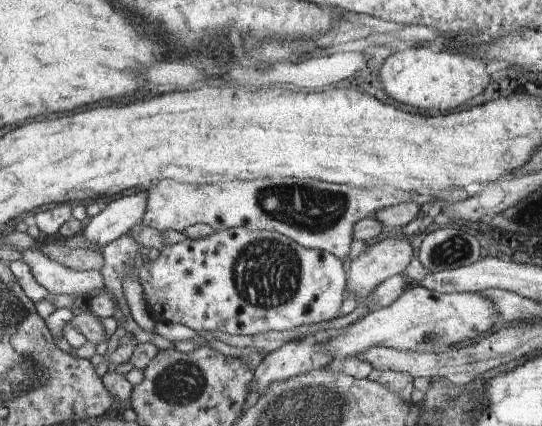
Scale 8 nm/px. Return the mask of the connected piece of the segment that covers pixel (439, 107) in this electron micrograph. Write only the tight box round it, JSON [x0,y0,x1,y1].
[381,46,489,114]

